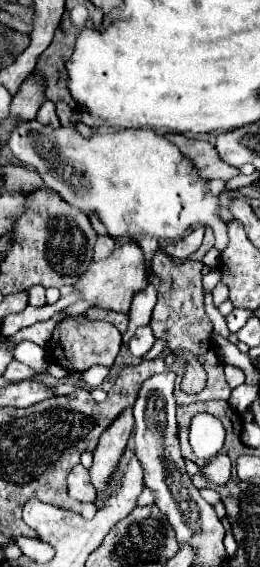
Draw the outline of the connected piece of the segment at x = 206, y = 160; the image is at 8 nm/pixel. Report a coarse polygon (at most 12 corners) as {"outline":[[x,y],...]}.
{"outline":[[166,133],[204,179],[230,181],[240,169],[208,141]]}

